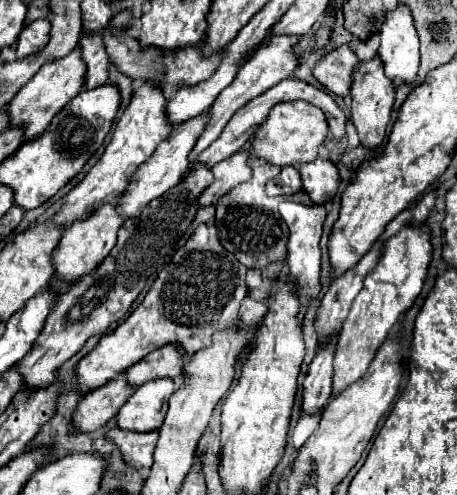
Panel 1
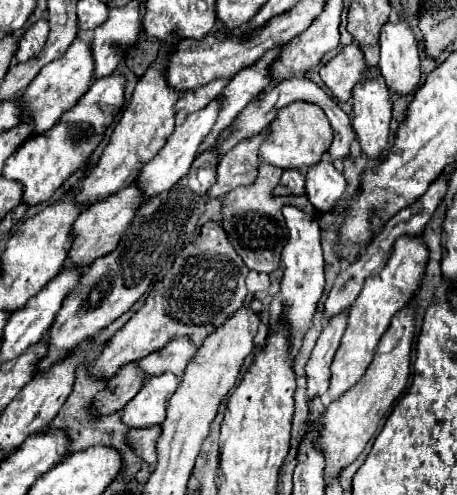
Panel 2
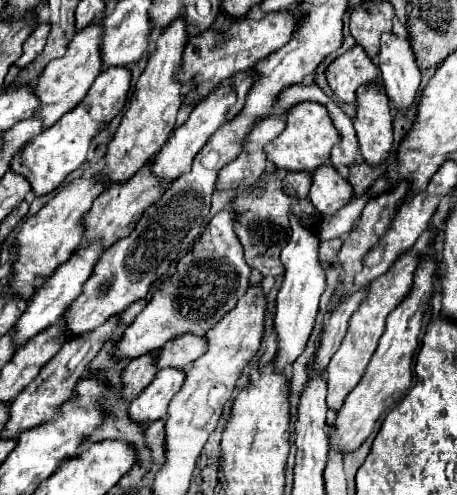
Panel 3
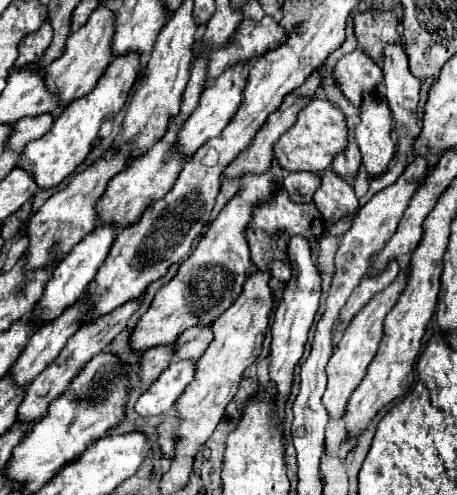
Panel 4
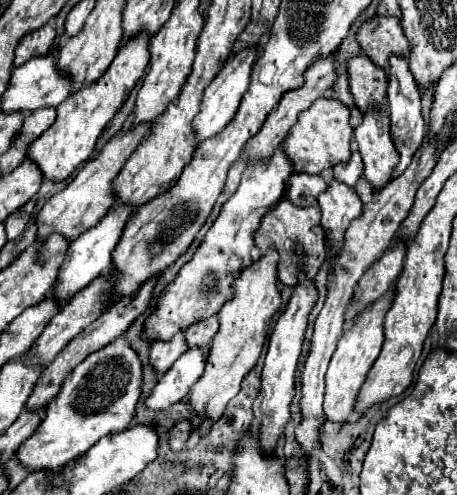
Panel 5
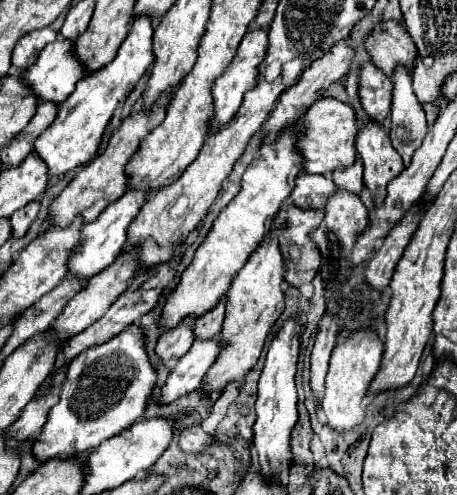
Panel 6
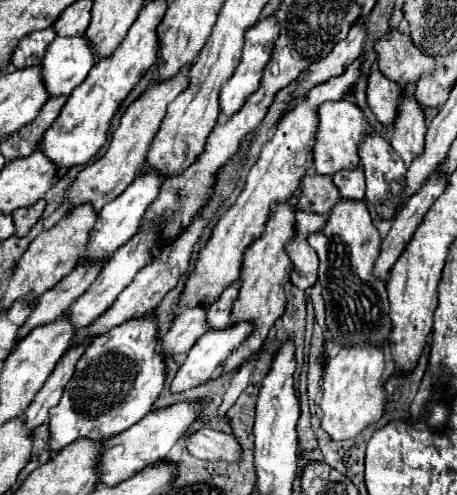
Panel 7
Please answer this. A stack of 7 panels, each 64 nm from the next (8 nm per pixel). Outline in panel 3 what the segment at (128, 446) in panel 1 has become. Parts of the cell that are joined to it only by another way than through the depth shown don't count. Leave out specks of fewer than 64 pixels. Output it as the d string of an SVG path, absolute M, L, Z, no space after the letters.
M164 418L146 426L148 446L154 456L154 464L164 464Z

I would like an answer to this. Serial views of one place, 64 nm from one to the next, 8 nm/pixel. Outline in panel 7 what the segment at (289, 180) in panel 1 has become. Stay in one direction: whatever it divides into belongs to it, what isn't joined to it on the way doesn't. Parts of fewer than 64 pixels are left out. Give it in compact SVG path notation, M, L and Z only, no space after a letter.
M322 174L304 176L300 184L300 192L296 196L300 210L316 212L316 214L330 214L330 210L338 204L338 200L340 200L340 194L332 178Z

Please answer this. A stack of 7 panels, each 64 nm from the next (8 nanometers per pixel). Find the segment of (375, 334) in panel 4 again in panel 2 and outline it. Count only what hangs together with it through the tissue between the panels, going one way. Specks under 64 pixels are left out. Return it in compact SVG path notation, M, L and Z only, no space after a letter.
M400 238L394 244L394 252L388 258L384 270L378 276L372 276L366 280L360 296L352 304L352 310L348 316L348 328L342 336L340 348L330 366L332 378L330 378L328 396L332 402L338 400L340 396L344 396L364 376L368 364L372 362L374 350L376 350L382 334L390 326L392 316L400 308L404 308L418 292L420 280L422 280L422 274L426 268L426 260L428 260L428 248L422 238Z

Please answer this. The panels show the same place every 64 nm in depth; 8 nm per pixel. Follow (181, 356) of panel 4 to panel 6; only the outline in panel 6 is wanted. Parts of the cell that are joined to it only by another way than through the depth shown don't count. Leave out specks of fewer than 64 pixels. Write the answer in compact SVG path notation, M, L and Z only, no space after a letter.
M226 294L220 298L220 302L212 308L212 310L208 310L204 316L200 316L198 320L196 320L196 328L194 328L194 332L196 332L196 338L214 338L214 336L218 336L218 332L220 332L220 328L222 328L222 324L224 324L224 312L226 312Z

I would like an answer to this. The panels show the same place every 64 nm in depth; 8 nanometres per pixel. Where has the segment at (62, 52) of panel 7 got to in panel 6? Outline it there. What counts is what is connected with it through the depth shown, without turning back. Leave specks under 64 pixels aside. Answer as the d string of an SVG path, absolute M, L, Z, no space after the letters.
M58 38L52 44L48 44L44 48L44 52L40 52L36 64L26 70L26 82L30 84L30 88L34 90L34 94L42 102L48 102L48 100L50 102L64 102L74 92L76 82L82 80L84 76L86 76L86 64L80 62L80 58L76 58L74 42L64 40L64 38Z

